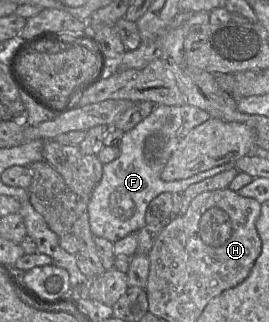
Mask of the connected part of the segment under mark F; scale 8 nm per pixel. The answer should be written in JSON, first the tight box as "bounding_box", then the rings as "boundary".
{"bounding_box":[87,104,236,243],"boundary":[[[155,104],[146,118],[133,129],[124,132],[119,156],[103,164],[102,178],[88,200],[87,211],[92,234],[114,243],[129,234],[138,233],[146,225],[145,214],[149,203],[159,194],[184,192],[192,184],[236,167],[235,162],[228,162],[187,179],[170,182],[161,179],[161,173],[181,139],[210,118],[208,112],[188,104]]]}

